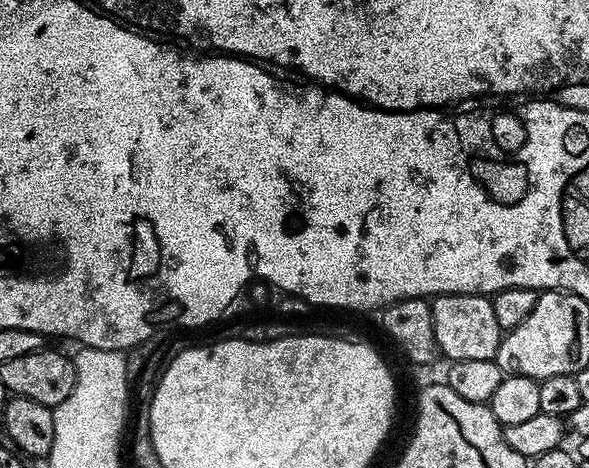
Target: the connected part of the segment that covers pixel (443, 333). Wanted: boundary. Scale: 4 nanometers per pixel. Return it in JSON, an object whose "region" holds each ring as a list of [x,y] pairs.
{"region":[[[438,295],[431,300],[436,349],[445,360],[486,361],[495,359],[502,332],[494,318],[494,305],[486,295]]]}

